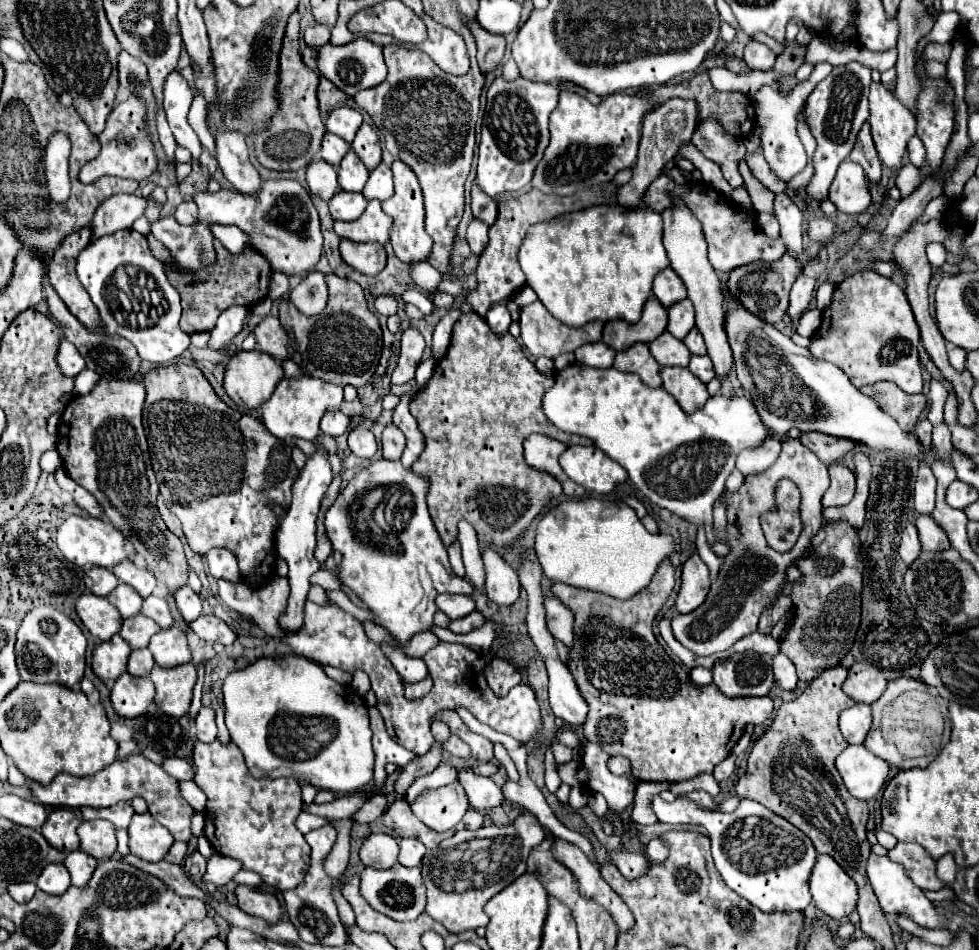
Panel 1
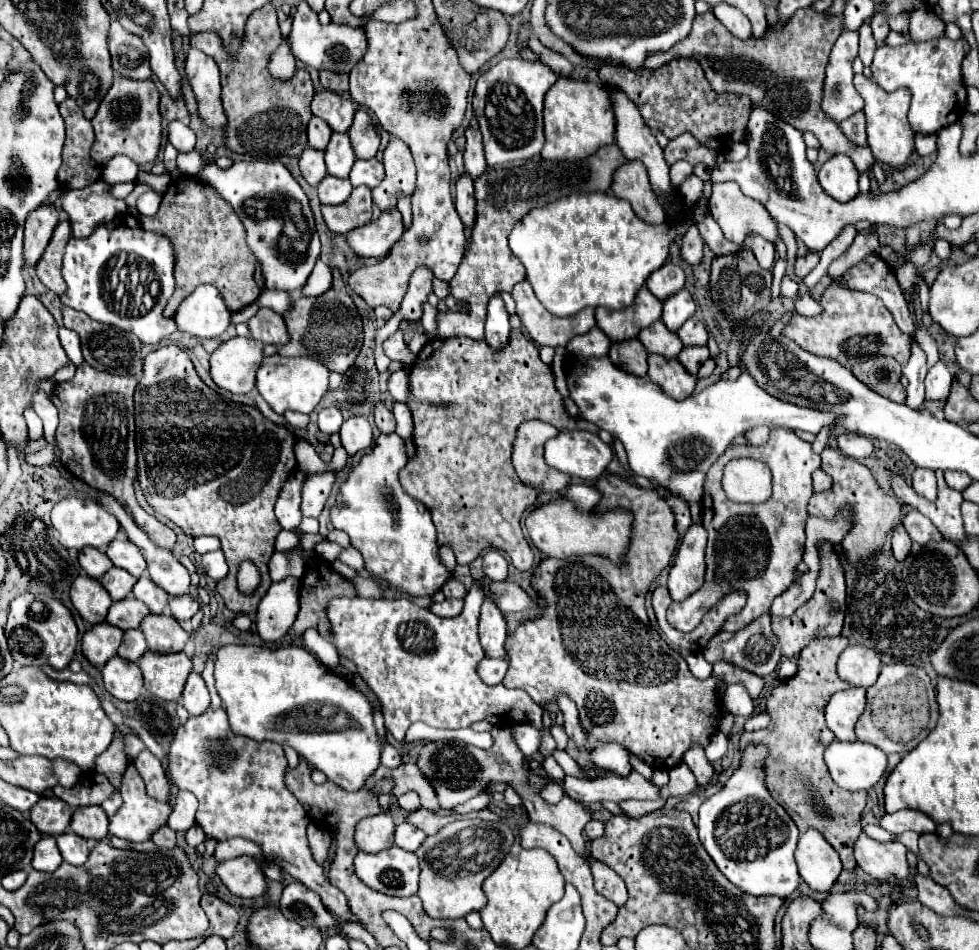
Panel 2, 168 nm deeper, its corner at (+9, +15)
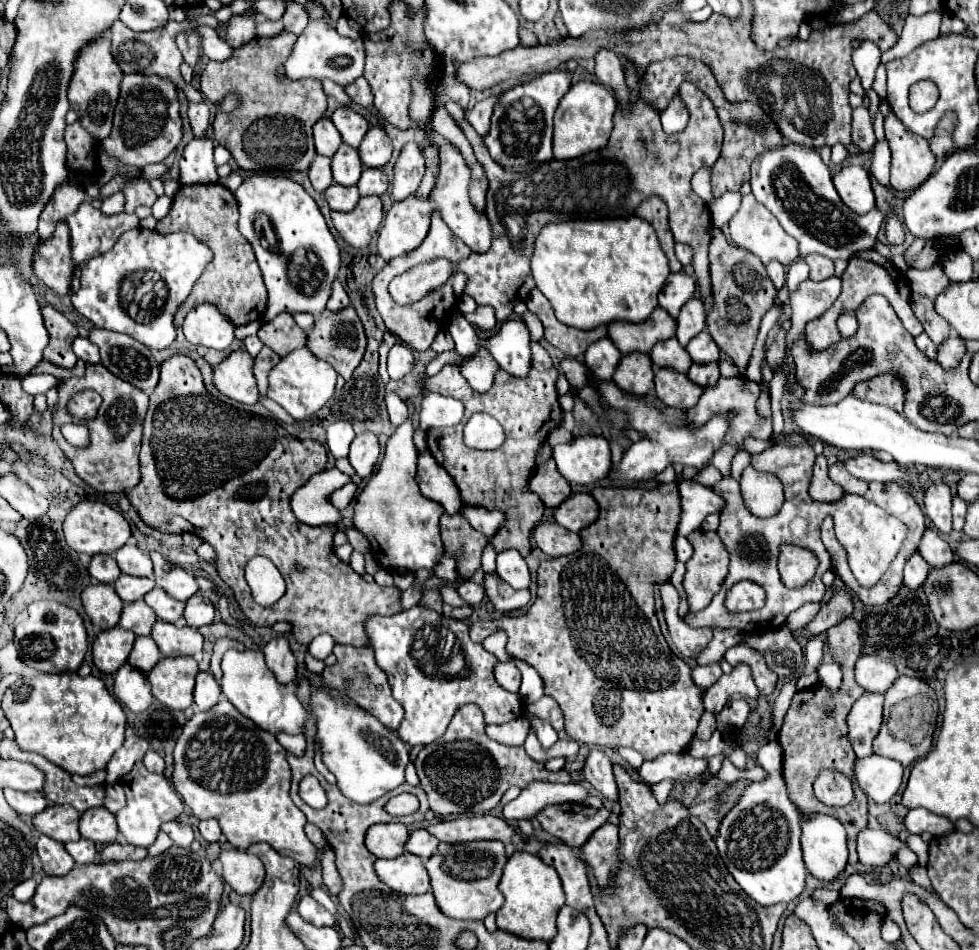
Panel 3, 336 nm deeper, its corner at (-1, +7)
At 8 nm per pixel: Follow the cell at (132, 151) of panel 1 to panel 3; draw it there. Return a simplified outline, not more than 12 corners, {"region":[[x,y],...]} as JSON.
{"region":[[124,75],[104,149],[162,163],[182,139],[178,87]]}

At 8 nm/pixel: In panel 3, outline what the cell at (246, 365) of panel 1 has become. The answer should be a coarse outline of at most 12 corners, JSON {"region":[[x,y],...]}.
{"region":[[234,351],[214,367],[214,387],[254,405],[254,359]]}

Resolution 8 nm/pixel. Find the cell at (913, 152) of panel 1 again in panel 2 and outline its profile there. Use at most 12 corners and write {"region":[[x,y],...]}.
{"region":[[914,135],[914,151],[928,157],[936,151],[936,135]]}

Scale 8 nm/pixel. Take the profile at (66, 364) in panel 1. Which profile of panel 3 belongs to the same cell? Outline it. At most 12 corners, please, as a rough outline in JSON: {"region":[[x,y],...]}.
{"region":[[78,337],[74,353],[86,363],[100,361],[98,347],[90,339]]}

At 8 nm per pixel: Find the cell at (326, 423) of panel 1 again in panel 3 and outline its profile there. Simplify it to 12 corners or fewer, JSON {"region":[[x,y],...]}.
{"region":[[336,421],[328,431],[326,447],[334,459],[348,457],[356,437],[348,421]]}

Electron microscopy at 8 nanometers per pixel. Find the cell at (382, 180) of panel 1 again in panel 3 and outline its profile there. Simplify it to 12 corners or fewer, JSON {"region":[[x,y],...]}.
{"region":[[364,167],[358,181],[362,197],[382,195],[388,177]]}

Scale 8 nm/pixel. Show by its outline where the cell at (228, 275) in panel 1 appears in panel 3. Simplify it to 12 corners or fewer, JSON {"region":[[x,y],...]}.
{"region":[[220,183],[180,187],[161,234],[194,233],[214,261],[178,307],[202,303],[234,325],[258,321],[266,287]]}

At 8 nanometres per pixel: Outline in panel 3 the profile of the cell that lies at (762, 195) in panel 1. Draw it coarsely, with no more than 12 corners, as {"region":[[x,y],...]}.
{"region":[[844,313],[838,319],[842,337],[852,337],[858,331],[854,313]]}

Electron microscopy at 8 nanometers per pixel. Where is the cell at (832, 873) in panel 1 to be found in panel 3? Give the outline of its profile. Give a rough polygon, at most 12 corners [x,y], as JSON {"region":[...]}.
{"region":[[830,815],[800,819],[806,869],[820,881],[848,861],[846,831]]}

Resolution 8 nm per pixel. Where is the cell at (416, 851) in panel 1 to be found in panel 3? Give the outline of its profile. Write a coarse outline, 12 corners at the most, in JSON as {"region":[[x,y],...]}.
{"region":[[416,829],[406,851],[428,859],[438,839],[426,829]]}

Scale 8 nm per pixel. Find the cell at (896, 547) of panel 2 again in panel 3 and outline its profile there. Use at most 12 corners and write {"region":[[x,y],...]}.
{"region":[[918,553],[906,561],[904,585],[922,587],[930,567]]}

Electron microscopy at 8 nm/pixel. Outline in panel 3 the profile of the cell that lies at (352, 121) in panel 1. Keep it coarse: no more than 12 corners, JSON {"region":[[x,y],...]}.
{"region":[[350,107],[332,115],[346,145],[358,149],[368,121]]}

